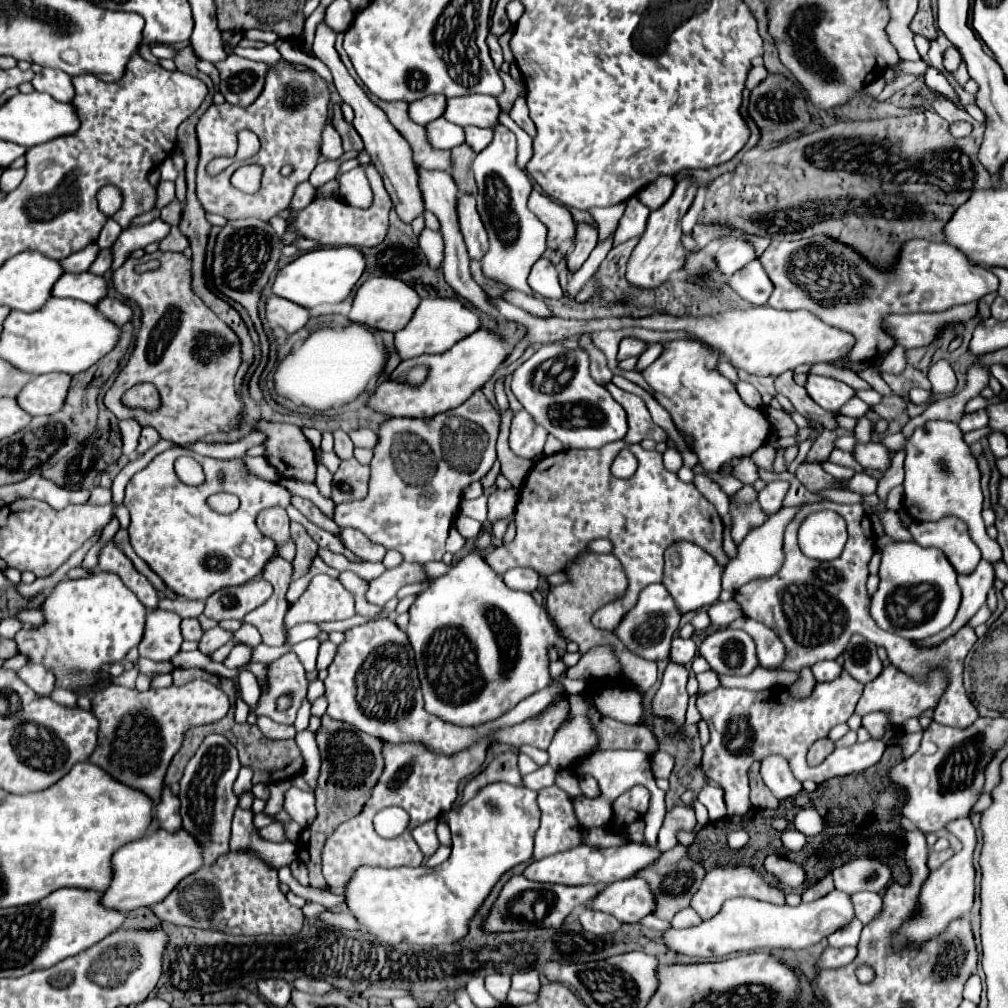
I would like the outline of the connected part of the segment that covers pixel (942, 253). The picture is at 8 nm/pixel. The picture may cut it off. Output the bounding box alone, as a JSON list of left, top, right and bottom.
[760,235,998,369]

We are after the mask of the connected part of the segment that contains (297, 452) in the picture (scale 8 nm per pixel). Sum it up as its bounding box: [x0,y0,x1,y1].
[254,419,316,483]

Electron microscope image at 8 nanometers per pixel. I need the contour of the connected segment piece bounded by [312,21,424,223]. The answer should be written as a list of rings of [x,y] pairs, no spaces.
[[[322,21],[318,23],[316,27],[316,37],[314,37],[314,45],[312,45],[312,51],[314,55],[326,63],[326,67],[332,71],[332,77],[334,77],[334,85],[342,97],[344,103],[348,103],[352,109],[354,109],[354,127],[356,131],[360,133],[362,141],[364,141],[364,151],[370,155],[374,167],[378,169],[378,173],[382,175],[382,181],[384,181],[384,187],[394,203],[394,209],[400,217],[400,221],[404,223],[412,223],[418,215],[422,215],[424,211],[424,199],[422,199],[422,191],[418,189],[418,169],[412,161],[412,153],[410,153],[410,145],[408,141],[394,129],[394,125],[388,121],[386,113],[374,105],[370,101],[370,97],[362,91],[362,87],[350,77],[350,73],[346,71],[344,63],[340,61],[336,49],[334,49],[334,39],[336,39],[336,33]]]

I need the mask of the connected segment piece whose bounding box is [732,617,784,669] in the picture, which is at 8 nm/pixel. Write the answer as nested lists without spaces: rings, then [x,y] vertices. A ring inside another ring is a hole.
[[[740,617],[738,621],[732,623],[732,627],[740,627],[748,635],[752,635],[752,639],[756,643],[756,649],[758,649],[758,659],[760,659],[762,667],[774,669],[774,667],[778,667],[782,663],[784,645],[782,645],[778,635],[770,627],[766,627],[760,621],[748,619],[748,617]]]

